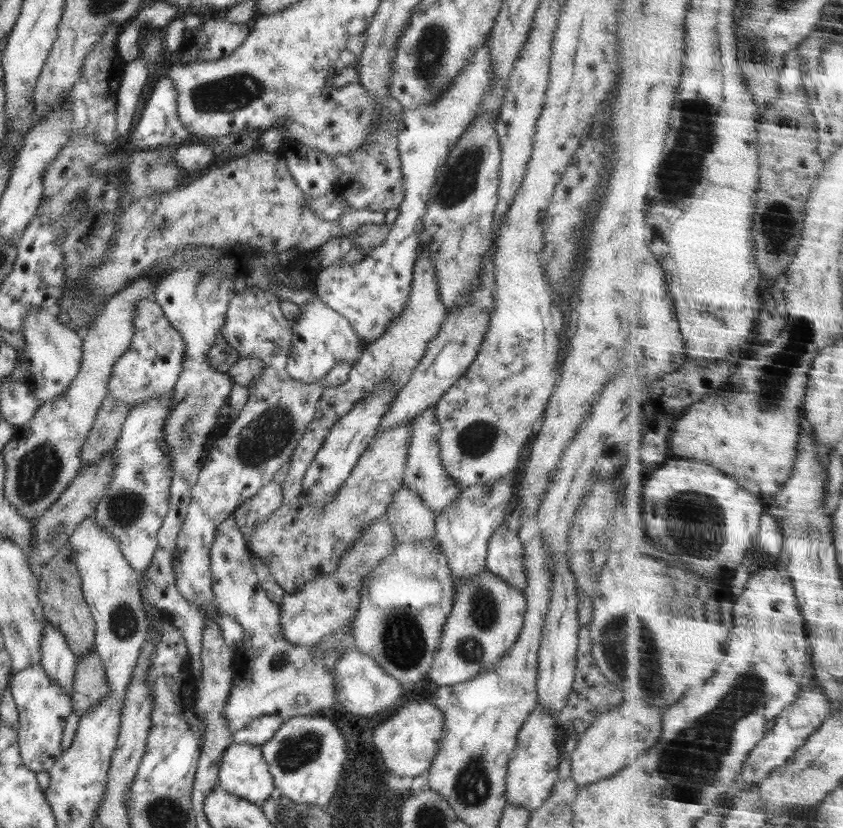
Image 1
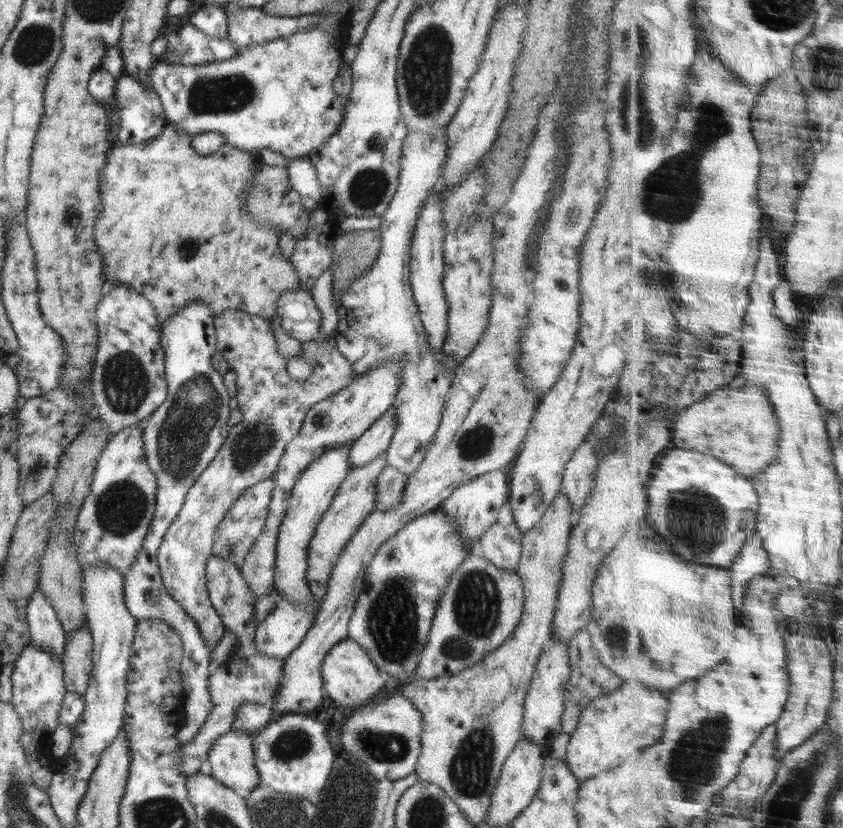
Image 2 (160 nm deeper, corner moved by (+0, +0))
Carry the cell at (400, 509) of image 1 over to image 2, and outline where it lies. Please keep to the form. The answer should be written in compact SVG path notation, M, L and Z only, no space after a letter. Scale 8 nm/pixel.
M390 465L384 467L375 484L375 510L386 511L401 501L407 477Z

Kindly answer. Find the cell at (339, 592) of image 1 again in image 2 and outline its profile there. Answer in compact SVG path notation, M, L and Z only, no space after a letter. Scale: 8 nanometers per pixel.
M276 600L272 613L256 625L256 649L272 658L286 658L310 630L322 601L306 607L294 607L288 601Z

